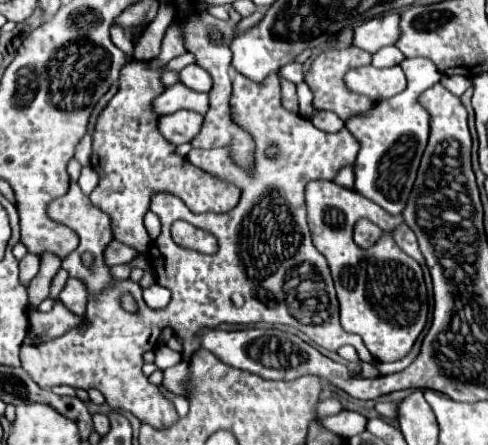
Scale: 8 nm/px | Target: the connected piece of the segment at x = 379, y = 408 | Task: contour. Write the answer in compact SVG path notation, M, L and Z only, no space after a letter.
M391 401L377 403L377 405L375 405L375 411L377 411L381 417L387 417L387 419L395 419L395 417L397 417L397 405L391 403Z

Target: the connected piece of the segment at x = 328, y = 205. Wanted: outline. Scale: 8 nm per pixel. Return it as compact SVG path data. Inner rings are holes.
M311 181L311 183L307 183L305 205L307 205L307 223L309 223L309 229L311 229L311 235L313 235L313 245L317 247L319 253L325 255L329 269L331 269L331 275L333 275L333 281L335 281L343 329L349 331L349 333L361 335L361 339L365 341L365 347L371 351L371 355L377 361L399 361L399 359L403 359L411 351L419 333L423 331L423 327L427 323L427 311L429 311L427 289L425 289L423 271L421 271L419 263L415 259L411 259L409 255L405 255L395 245L395 239L391 239L391 231L395 231L399 227L399 223L403 223L403 217L401 215L397 215L397 217L389 215L377 203L365 199L363 195L359 195L353 189L339 187L333 181ZM359 219L369 219L379 229L383 229L381 239L369 249L361 249L353 241L353 227Z

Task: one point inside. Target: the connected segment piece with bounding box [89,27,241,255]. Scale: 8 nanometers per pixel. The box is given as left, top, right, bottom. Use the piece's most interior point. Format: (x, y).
(133, 161)

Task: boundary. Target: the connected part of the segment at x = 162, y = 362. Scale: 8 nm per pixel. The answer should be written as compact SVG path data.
M161 345L157 351L155 351L155 365L159 367L159 369L167 369L167 367L173 367L173 365L177 365L181 361L181 353L177 353L177 351L171 351L167 345Z

